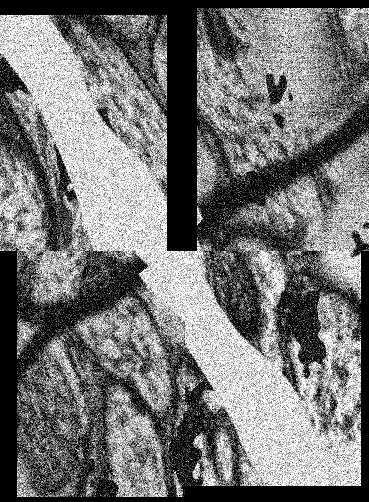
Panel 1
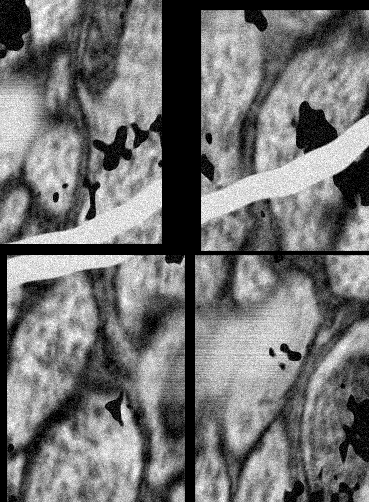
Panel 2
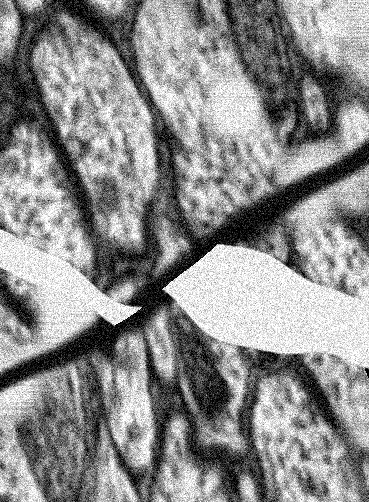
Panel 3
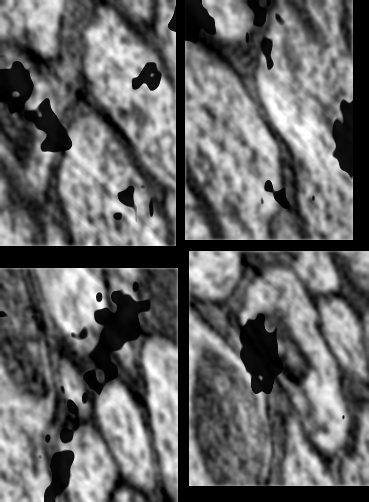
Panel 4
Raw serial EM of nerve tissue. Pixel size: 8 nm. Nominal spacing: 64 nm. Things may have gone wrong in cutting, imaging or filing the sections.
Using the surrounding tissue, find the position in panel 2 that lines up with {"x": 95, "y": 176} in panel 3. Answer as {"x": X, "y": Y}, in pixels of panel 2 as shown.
{"x": 325, "y": 197}

